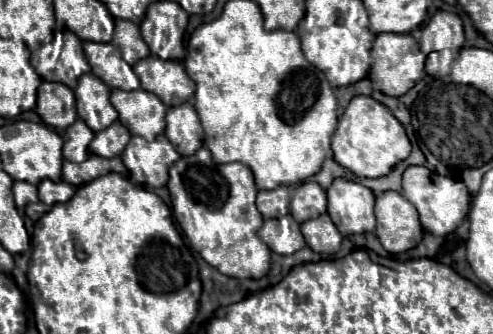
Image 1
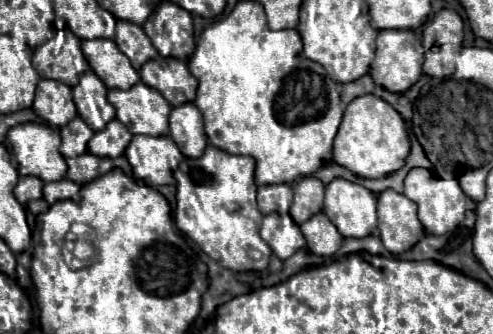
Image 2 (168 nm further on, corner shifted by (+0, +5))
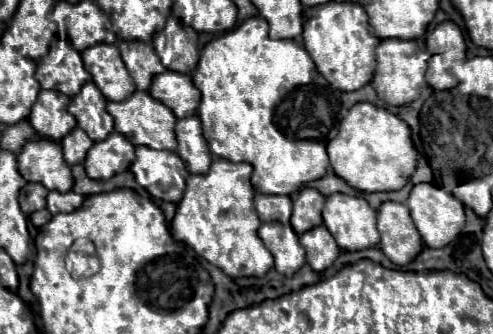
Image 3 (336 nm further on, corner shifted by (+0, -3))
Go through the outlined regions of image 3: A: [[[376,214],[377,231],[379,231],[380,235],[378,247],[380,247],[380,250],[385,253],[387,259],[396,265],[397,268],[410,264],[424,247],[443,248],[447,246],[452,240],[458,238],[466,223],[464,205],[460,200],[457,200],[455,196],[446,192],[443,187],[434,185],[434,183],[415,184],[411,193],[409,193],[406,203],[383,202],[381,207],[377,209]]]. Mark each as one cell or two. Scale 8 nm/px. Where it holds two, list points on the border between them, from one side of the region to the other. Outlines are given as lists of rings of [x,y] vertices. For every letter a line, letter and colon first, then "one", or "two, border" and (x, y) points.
A: two, border (406, 203), (410, 218), (424, 246)

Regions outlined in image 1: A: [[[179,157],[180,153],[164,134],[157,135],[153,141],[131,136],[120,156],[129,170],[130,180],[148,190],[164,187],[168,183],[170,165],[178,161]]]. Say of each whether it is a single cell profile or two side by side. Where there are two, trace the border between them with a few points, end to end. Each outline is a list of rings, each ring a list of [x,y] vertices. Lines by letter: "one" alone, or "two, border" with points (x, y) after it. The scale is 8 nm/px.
A: one

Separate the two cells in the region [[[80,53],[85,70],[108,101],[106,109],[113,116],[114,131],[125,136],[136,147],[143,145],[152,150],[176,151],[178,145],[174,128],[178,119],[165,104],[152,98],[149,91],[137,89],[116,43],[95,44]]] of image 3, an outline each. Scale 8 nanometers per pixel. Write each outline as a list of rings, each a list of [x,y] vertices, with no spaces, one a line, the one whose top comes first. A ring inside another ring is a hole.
[[[116,43],[95,44],[80,53],[85,70],[107,101],[122,101],[136,92]]]
[[[137,89],[125,100],[108,101],[106,109],[113,116],[114,131],[125,136],[134,146],[143,145],[152,150],[176,151],[178,145],[174,128],[178,119],[165,104],[152,98],[149,91]]]

